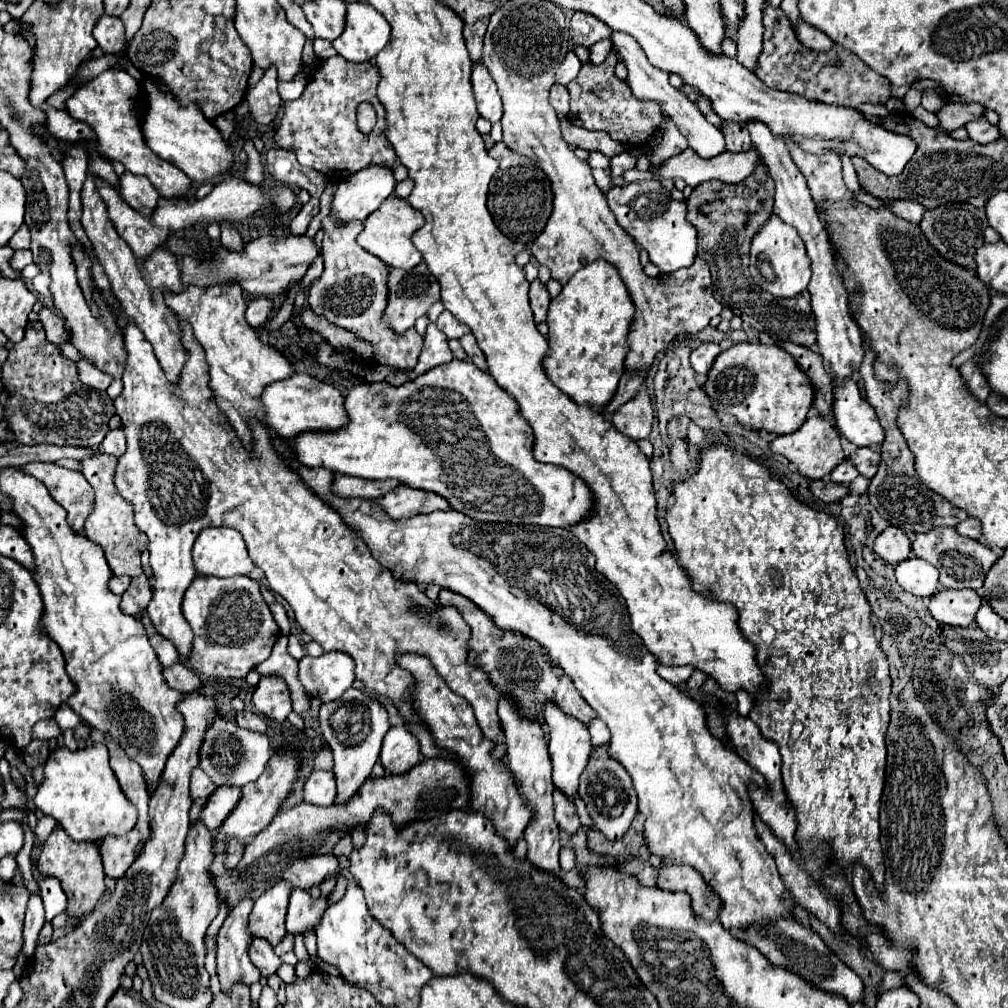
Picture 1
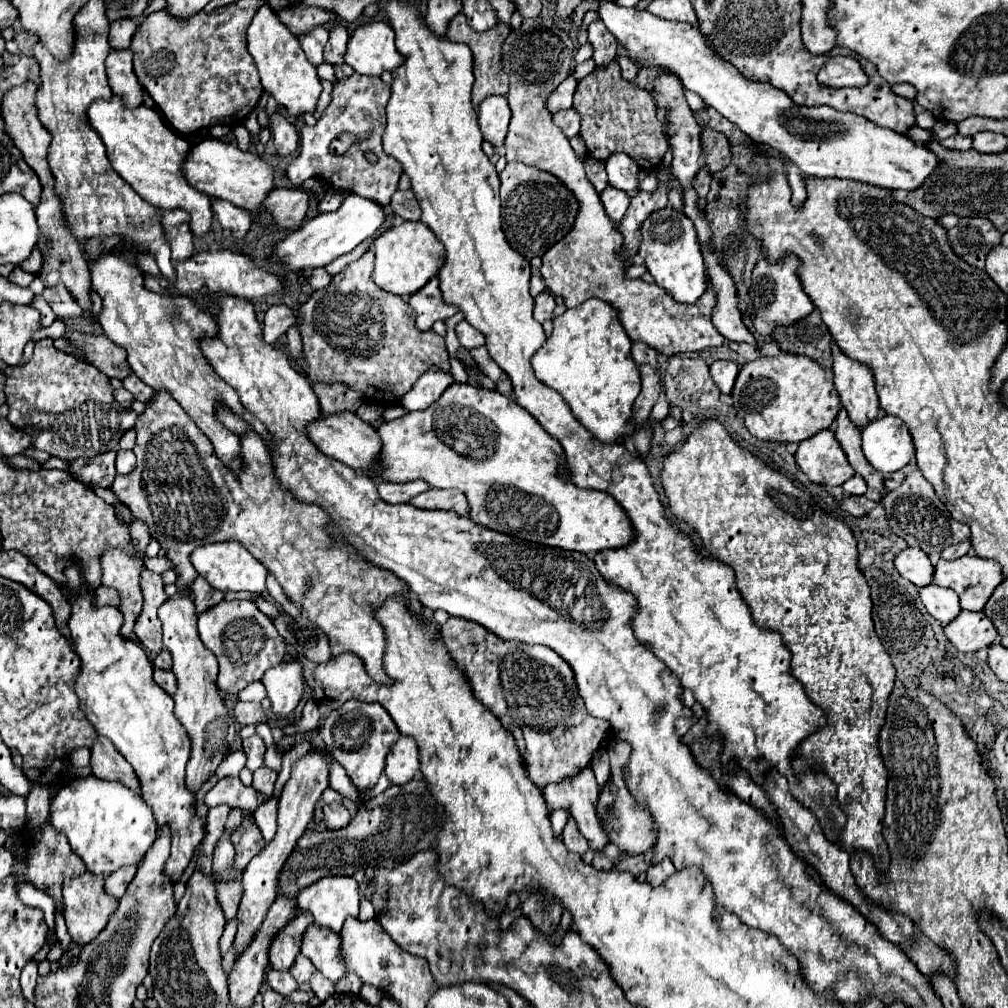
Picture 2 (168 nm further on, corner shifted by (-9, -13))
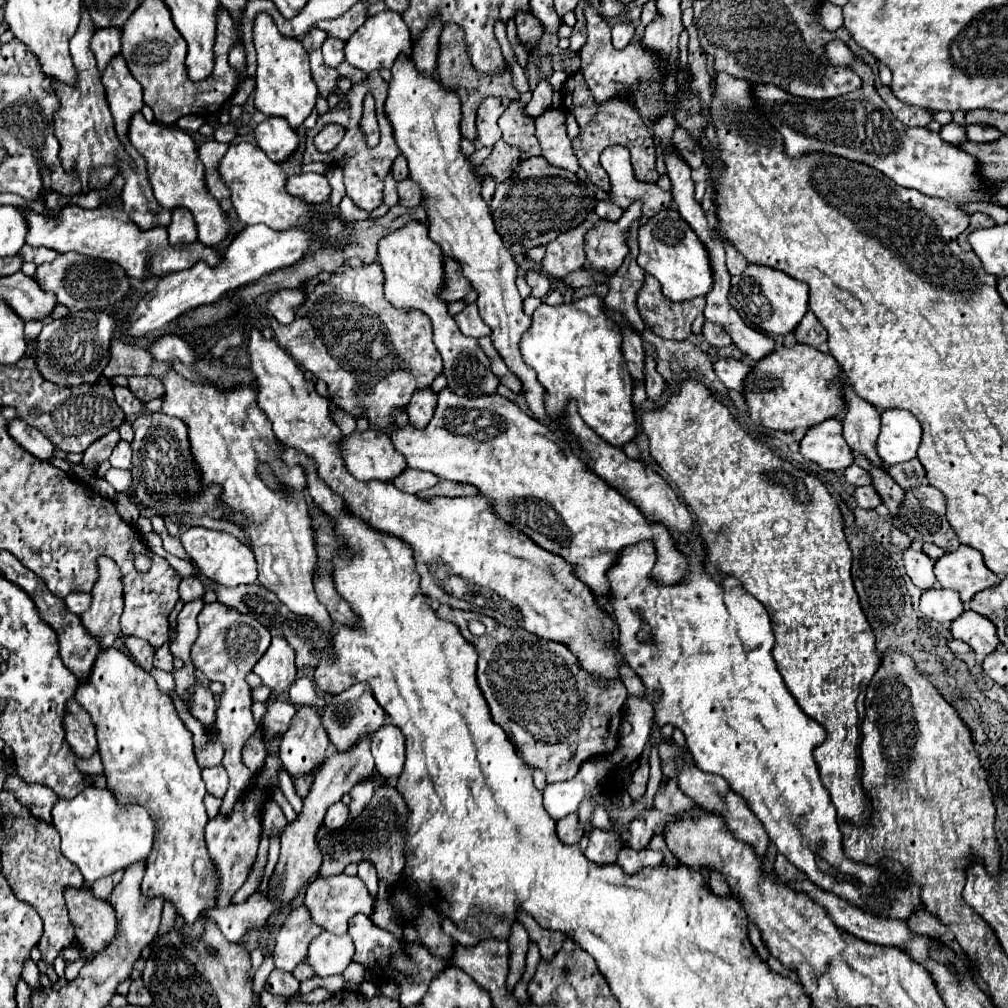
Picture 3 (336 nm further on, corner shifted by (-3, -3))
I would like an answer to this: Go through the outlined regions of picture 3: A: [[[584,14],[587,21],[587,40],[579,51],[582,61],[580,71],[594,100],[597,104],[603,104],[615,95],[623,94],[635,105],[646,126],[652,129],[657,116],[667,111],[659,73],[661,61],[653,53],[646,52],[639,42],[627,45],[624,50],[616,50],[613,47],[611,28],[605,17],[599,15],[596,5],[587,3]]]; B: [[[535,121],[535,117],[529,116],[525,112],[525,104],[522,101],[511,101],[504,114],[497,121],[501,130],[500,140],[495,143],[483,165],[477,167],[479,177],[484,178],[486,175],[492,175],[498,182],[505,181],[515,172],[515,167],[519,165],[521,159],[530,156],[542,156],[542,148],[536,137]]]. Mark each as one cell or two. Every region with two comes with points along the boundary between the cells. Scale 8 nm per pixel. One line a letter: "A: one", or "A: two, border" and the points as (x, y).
A: one
B: two, border (500, 138), (516, 148), (521, 158)

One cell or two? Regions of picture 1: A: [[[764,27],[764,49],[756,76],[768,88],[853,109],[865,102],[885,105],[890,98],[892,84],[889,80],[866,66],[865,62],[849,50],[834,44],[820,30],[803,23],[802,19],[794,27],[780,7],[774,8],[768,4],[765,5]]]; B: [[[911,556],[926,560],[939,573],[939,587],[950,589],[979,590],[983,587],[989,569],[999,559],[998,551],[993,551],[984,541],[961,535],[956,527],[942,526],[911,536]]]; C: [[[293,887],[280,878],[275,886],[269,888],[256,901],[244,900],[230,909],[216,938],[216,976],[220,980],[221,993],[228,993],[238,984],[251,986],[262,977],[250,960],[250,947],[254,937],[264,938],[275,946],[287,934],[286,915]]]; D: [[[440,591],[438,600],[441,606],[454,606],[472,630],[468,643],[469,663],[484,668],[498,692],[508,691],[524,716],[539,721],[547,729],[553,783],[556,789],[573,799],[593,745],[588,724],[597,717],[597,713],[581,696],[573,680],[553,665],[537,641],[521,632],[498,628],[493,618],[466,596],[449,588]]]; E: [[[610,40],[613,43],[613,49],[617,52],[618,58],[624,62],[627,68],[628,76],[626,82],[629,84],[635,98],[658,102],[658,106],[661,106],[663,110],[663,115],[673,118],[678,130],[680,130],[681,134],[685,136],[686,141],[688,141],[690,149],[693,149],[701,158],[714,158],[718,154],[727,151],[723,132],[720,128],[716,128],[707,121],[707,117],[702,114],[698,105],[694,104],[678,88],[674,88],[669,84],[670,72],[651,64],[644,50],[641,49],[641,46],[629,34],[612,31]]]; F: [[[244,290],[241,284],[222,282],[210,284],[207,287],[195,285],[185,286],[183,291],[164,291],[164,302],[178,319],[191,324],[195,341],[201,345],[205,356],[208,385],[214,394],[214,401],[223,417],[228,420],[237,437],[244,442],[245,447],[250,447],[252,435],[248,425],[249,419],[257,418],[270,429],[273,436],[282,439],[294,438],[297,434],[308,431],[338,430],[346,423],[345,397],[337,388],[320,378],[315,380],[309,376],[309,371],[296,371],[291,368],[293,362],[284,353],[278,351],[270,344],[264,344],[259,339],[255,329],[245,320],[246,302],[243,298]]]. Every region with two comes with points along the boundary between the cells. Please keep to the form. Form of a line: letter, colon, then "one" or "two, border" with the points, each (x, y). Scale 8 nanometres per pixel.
A: two, border (796, 27), (796, 37), (810, 49), (826, 51), (834, 45)
B: one
C: two, border (254, 901), (247, 924), (249, 932), (254, 936)
D: two, border (543, 723), (541, 705), (547, 699), (552, 699), (566, 713), (587, 725)
E: one
F: two, border (295, 372), (288, 377), (270, 382), (261, 391), (259, 400), (266, 424)

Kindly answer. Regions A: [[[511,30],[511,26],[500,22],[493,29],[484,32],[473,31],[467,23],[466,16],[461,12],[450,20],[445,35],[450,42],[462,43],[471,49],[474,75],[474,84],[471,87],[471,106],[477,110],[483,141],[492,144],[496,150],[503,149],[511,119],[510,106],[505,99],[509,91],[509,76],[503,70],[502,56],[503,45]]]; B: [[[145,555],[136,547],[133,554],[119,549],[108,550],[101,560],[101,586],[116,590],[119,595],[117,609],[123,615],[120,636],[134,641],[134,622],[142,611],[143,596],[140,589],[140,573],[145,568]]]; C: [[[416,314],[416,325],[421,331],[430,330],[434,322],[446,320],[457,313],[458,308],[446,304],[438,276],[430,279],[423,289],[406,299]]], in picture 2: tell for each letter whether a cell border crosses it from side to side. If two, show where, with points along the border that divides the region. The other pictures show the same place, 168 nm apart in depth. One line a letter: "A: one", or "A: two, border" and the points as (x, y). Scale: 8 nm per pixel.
A: two, border (504, 96), (491, 95), (477, 109)
B: one
C: one

